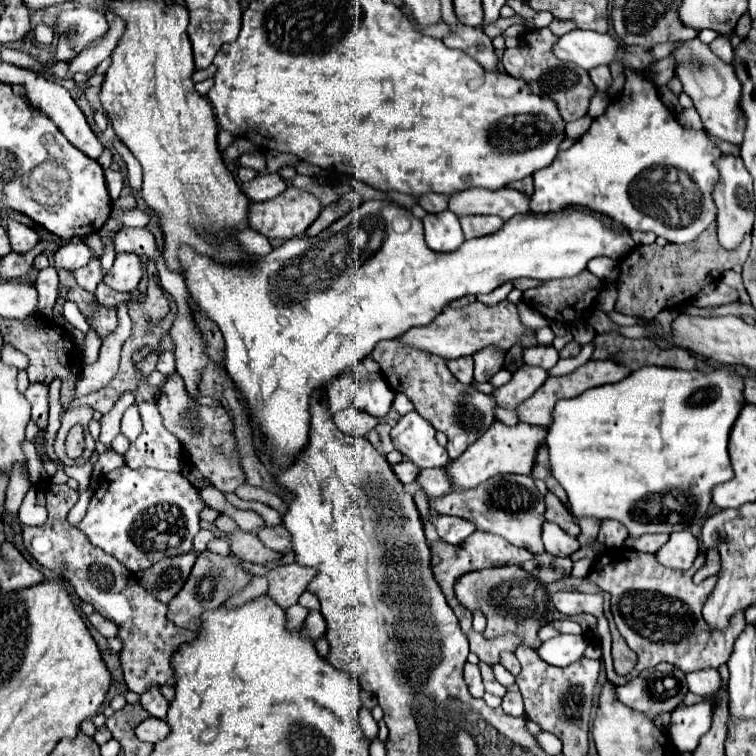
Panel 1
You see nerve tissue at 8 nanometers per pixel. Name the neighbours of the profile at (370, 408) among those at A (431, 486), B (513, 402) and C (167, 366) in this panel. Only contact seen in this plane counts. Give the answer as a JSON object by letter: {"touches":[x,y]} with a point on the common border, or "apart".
{"A":"apart","B":"apart","C":"apart"}

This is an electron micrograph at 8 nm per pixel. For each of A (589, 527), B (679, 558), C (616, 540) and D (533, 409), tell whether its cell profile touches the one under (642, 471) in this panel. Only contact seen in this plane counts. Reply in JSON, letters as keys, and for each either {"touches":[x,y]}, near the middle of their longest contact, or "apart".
{"A":{"touches":[586,516]},"B":{"touches":[679,530]},"C":{"touches":[621,523]},"D":{"touches":[582,393]}}

